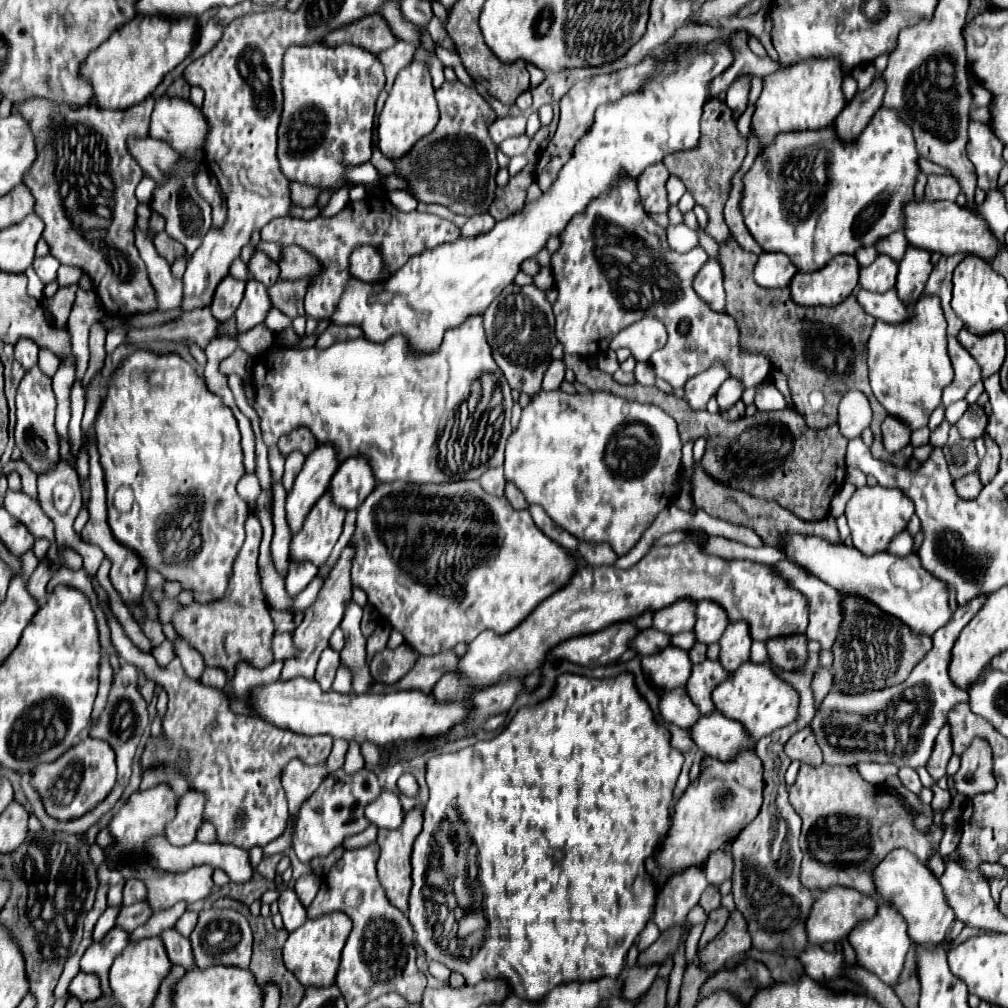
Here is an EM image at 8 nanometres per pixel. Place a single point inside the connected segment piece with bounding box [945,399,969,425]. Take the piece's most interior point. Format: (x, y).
(953, 412)

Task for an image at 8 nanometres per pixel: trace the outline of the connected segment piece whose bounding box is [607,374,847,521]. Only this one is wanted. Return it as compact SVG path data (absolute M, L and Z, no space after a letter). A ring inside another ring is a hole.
M609 374L607 391L623 399L637 399L641 403L661 407L677 421L683 443L695 441L697 435L705 437L707 447L701 465L711 477L743 489L753 497L777 501L799 519L819 521L827 517L831 497L845 483L847 439L839 435L837 427L829 427L825 431L815 431L815 443L811 443L813 433L809 433L807 447L801 447L801 415L793 409L757 411L755 415L743 415L737 421L725 421L719 413L711 415L709 411L689 411L689 407L677 395L669 395L657 387L645 387L639 383L621 385Z

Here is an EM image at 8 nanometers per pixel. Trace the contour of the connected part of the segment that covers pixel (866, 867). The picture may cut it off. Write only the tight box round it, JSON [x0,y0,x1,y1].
[789,763,943,895]

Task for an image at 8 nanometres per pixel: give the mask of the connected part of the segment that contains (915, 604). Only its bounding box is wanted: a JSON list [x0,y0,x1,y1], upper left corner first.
[783,535,959,637]

